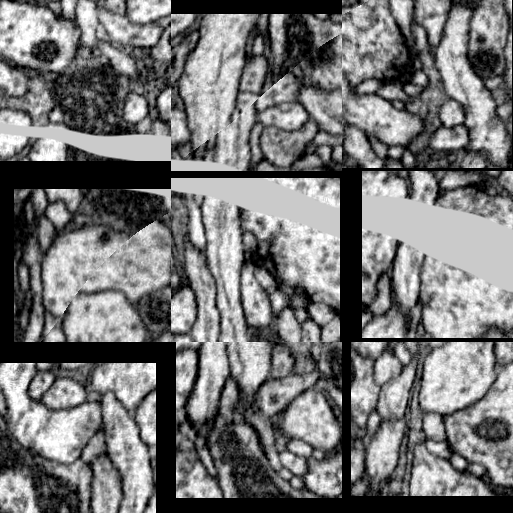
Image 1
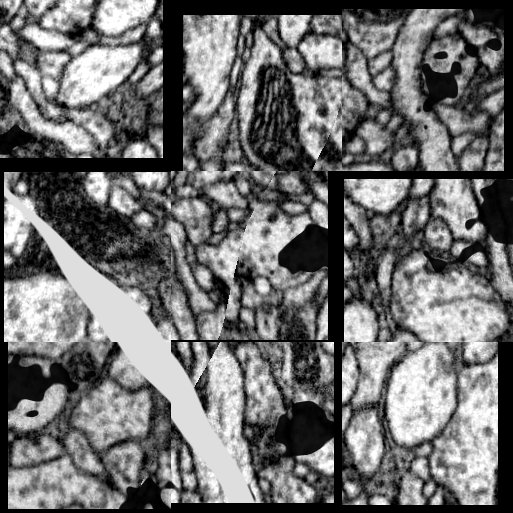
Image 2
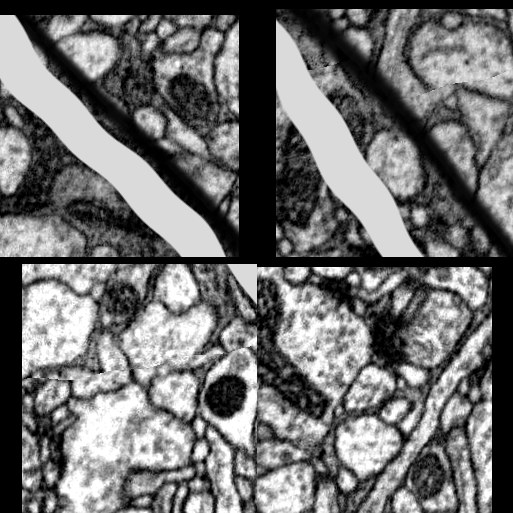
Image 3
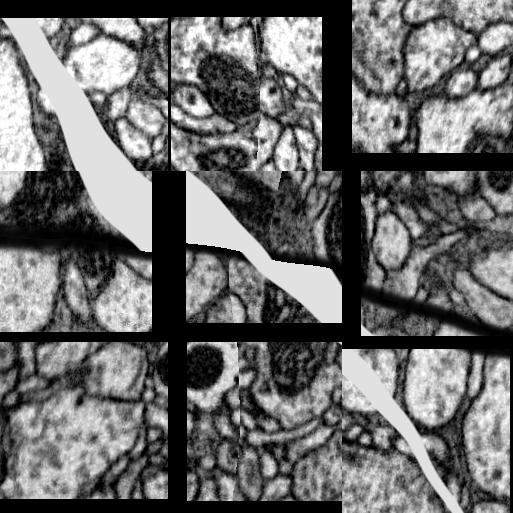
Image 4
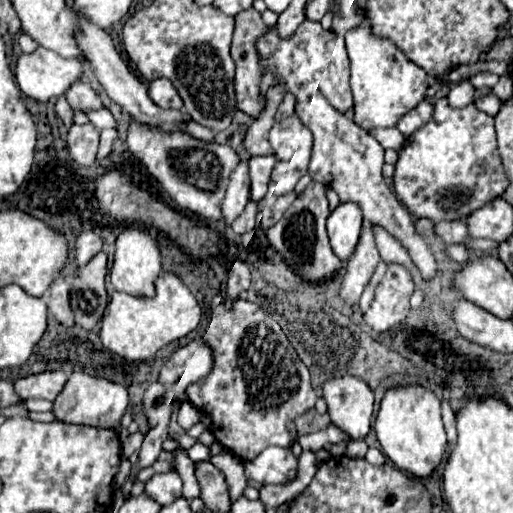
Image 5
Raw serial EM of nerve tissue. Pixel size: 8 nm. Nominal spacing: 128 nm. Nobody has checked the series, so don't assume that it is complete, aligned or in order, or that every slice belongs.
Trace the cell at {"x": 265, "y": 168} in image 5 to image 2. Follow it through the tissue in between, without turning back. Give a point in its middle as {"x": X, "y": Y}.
{"x": 260, "y": 239}

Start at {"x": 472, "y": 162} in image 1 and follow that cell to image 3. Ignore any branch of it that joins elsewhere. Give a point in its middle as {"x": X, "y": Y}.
{"x": 408, "y": 510}

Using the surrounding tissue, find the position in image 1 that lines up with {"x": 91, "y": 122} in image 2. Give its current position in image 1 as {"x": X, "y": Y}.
{"x": 133, "y": 61}

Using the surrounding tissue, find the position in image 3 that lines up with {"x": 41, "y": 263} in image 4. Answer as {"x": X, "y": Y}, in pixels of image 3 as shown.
{"x": 66, "y": 306}

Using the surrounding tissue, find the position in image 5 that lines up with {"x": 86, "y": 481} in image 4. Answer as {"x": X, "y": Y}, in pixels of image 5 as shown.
{"x": 76, "y": 499}

